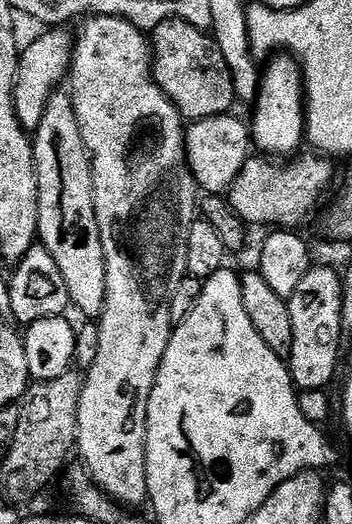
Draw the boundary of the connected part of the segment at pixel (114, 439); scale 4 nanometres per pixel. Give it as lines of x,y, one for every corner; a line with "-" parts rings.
92,16
74,42
70,63
70,93
82,140
92,158
94,208
106,260
106,304
98,319
98,360
87,370
78,400
76,450
92,479
121,506
140,508
148,502
146,440
148,401
162,356
172,339
170,300
188,274
186,248
190,228
198,220
202,191
188,163
186,122
164,94
154,73
154,47
149,35
126,20

